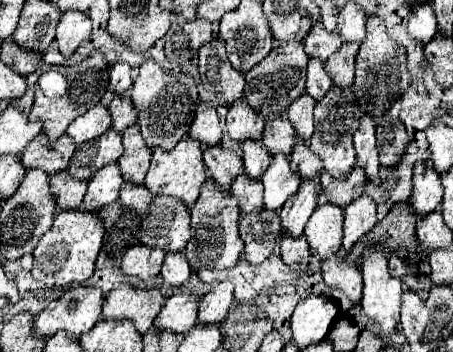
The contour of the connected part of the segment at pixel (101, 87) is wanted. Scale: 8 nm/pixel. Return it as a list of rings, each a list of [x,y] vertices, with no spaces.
[[[99,50],[89,54],[89,58],[81,60],[75,66],[45,66],[45,68],[55,68],[61,74],[65,74],[67,82],[69,82],[69,90],[65,96],[51,100],[47,96],[43,96],[41,90],[35,90],[35,104],[31,110],[33,118],[39,118],[43,122],[43,132],[49,136],[51,142],[55,142],[59,136],[65,134],[67,126],[81,114],[85,114],[89,108],[93,108],[95,104],[99,104],[99,100],[103,98],[103,94],[107,92],[109,86],[109,66],[105,66],[105,54],[101,54]]]

